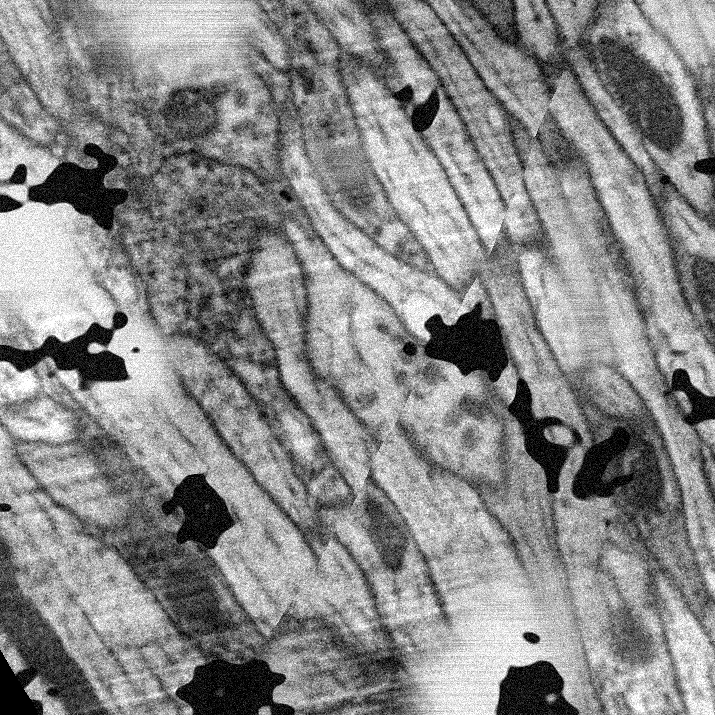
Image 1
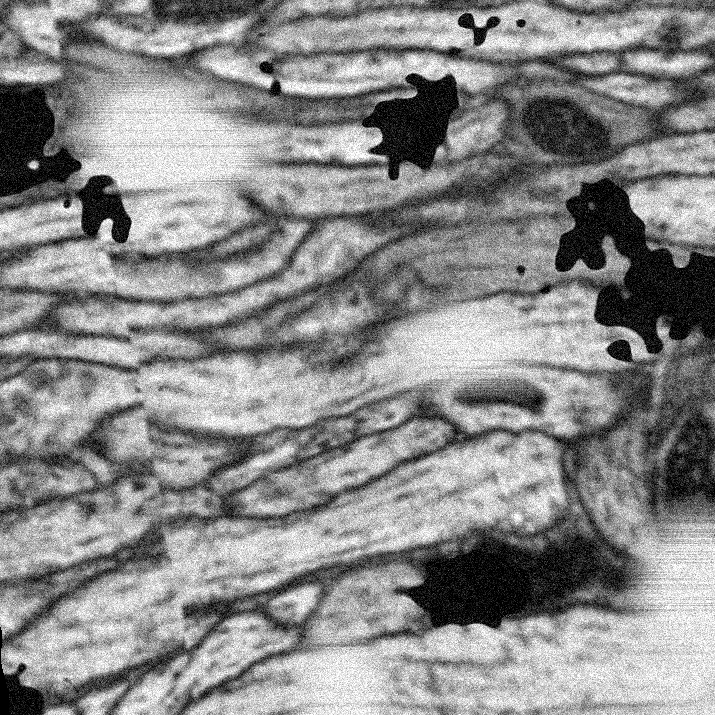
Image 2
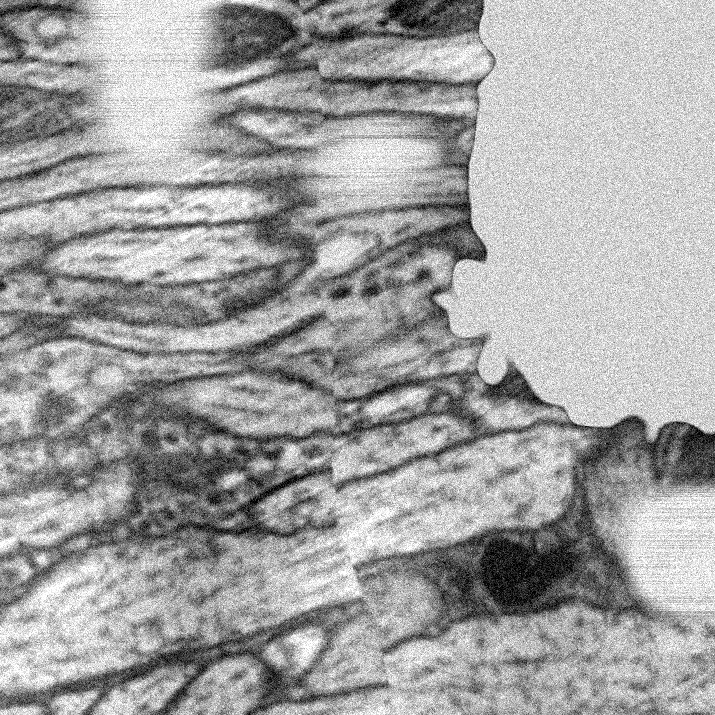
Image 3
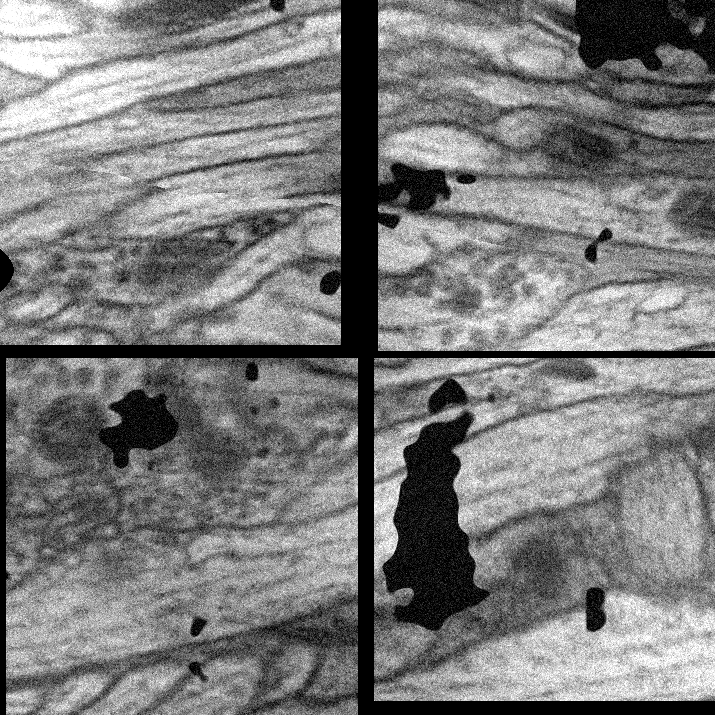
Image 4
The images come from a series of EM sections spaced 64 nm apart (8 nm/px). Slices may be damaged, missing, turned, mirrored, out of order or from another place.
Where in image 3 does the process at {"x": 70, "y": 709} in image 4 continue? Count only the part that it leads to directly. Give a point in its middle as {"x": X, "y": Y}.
{"x": 70, "y": 705}

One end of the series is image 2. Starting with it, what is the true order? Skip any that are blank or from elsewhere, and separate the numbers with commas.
2, 3, 1, 4

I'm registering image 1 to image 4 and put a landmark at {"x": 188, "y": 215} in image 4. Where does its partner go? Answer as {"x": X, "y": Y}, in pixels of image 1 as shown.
{"x": 399, "y": 174}

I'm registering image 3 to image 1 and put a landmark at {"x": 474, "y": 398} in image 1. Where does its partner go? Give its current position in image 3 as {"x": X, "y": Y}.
{"x": 457, "y": 250}

